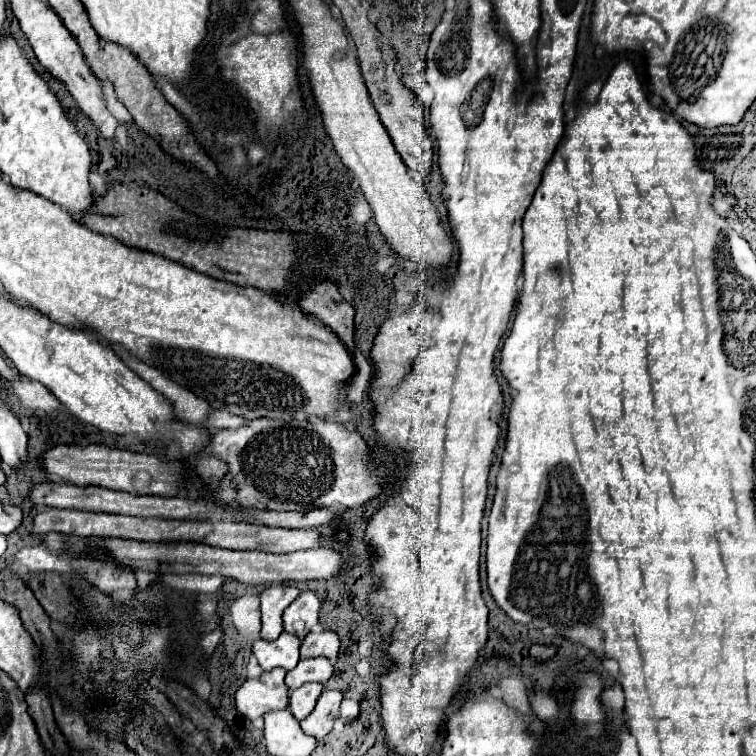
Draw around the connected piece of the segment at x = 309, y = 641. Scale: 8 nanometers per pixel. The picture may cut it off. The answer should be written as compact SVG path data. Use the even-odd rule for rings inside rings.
M313 630L301 642L301 658L325 656L331 662L337 660L339 638L333 630Z

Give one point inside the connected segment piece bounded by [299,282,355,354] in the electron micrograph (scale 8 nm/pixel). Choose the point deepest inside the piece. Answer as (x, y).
(324, 303)

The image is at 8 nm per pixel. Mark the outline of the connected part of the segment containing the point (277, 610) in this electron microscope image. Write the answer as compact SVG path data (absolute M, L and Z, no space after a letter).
M275 584L261 592L261 638L275 640L283 632L283 610L301 594L299 588L291 584Z

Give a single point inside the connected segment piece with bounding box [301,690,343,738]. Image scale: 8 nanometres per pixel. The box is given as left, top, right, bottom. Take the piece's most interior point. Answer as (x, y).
(320, 722)

